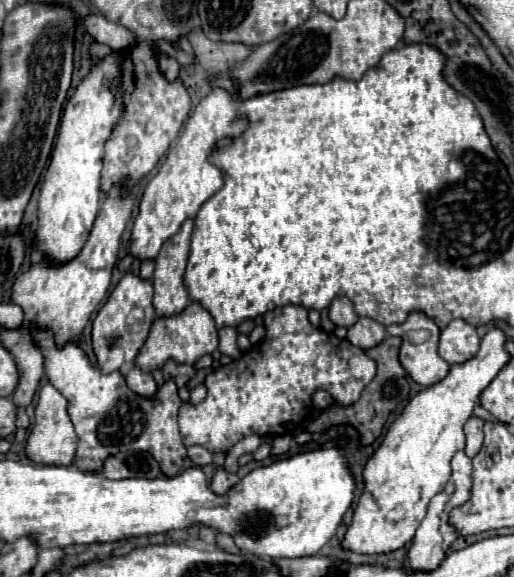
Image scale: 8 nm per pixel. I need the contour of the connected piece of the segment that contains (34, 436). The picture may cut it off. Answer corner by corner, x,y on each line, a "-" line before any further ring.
45,383
39,391
39,401
35,407
35,427
27,439
27,457
35,463
43,465
71,465
77,449
77,435
67,413
69,401
49,383

